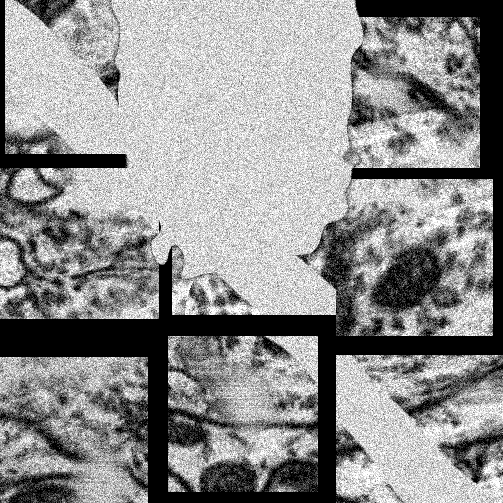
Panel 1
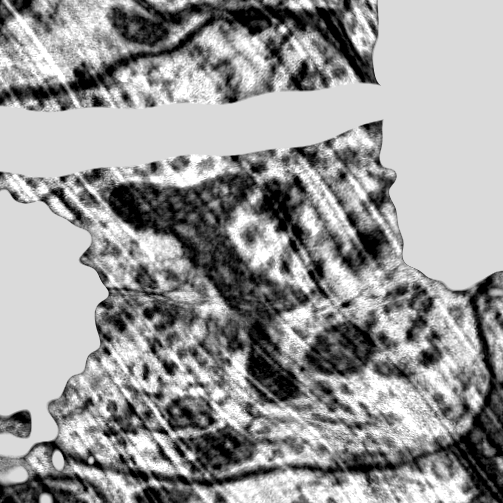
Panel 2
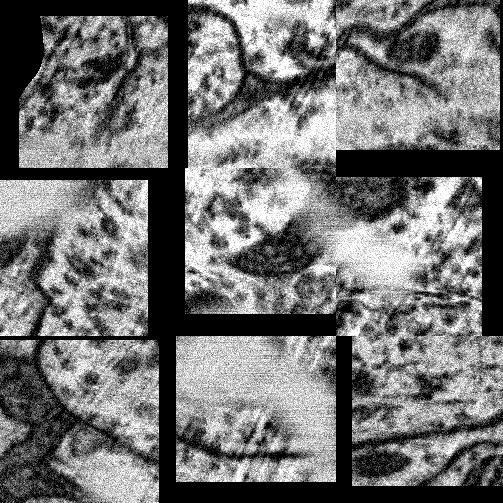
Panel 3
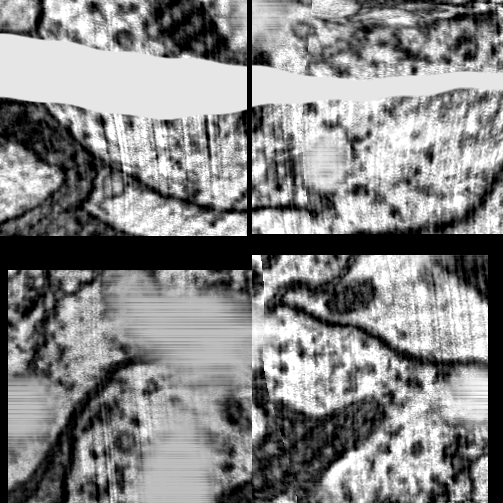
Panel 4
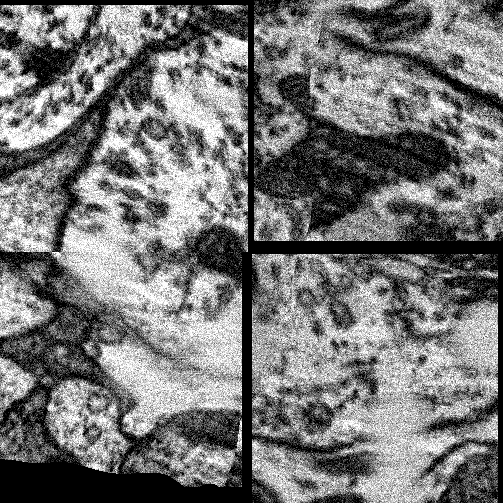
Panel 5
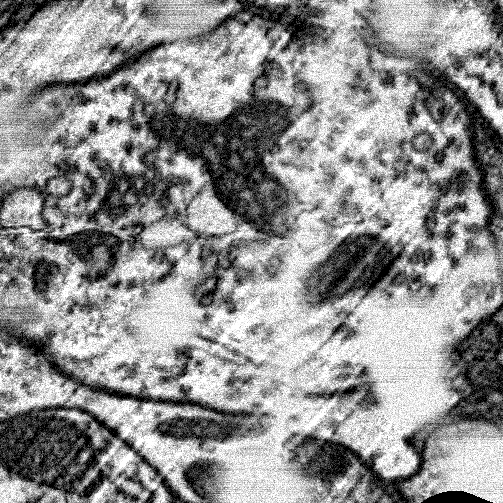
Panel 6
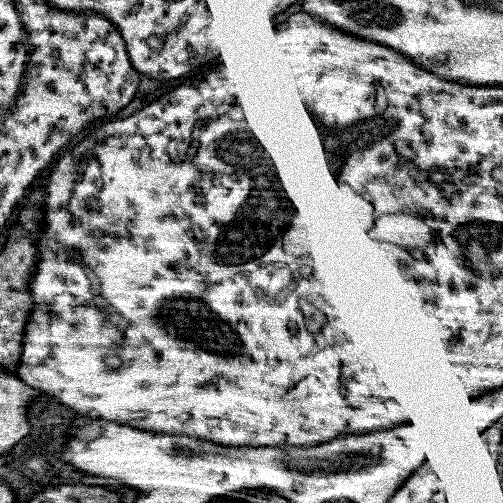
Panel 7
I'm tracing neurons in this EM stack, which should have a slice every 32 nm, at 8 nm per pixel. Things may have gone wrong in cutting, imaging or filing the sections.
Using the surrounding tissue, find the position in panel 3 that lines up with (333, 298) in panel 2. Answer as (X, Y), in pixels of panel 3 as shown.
(203, 265)

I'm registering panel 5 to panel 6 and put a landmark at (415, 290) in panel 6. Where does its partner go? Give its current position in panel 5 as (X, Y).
(161, 263)

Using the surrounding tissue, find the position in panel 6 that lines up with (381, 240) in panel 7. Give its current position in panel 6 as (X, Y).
(185, 241)

